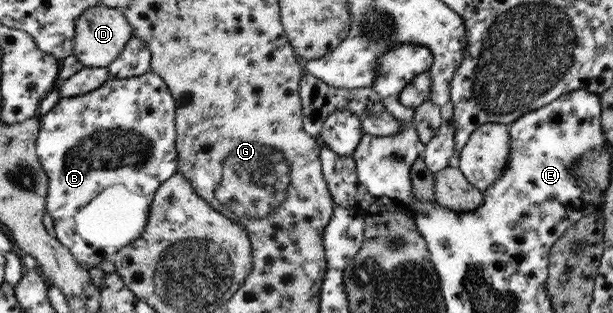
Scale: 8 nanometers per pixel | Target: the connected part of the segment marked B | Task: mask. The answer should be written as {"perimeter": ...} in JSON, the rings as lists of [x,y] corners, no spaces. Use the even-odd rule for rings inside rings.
{"perimeter":[[[153,71],[146,72],[141,76],[134,76],[131,78],[110,78],[105,81],[99,89],[74,97],[61,97],[60,101],[43,116],[38,116],[40,120],[39,125],[39,141],[36,143],[36,151],[39,152],[39,161],[43,164],[44,170],[48,174],[48,196],[47,196],[47,212],[51,215],[54,222],[54,229],[56,230],[56,238],[64,244],[69,251],[77,258],[77,263],[84,266],[86,271],[93,266],[99,267],[101,262],[106,259],[111,259],[113,255],[119,253],[125,246],[132,245],[145,230],[150,206],[153,202],[154,196],[157,193],[159,186],[177,174],[178,170],[178,153],[175,150],[175,134],[173,134],[173,118],[175,118],[175,101],[169,90],[168,83],[164,78]],[[123,184],[123,188],[127,190],[135,190],[135,196],[127,196],[127,202],[115,202],[115,206],[107,206],[107,214],[103,216],[75,216],[81,208],[87,208],[99,194],[103,194],[109,186],[119,186]]]}

